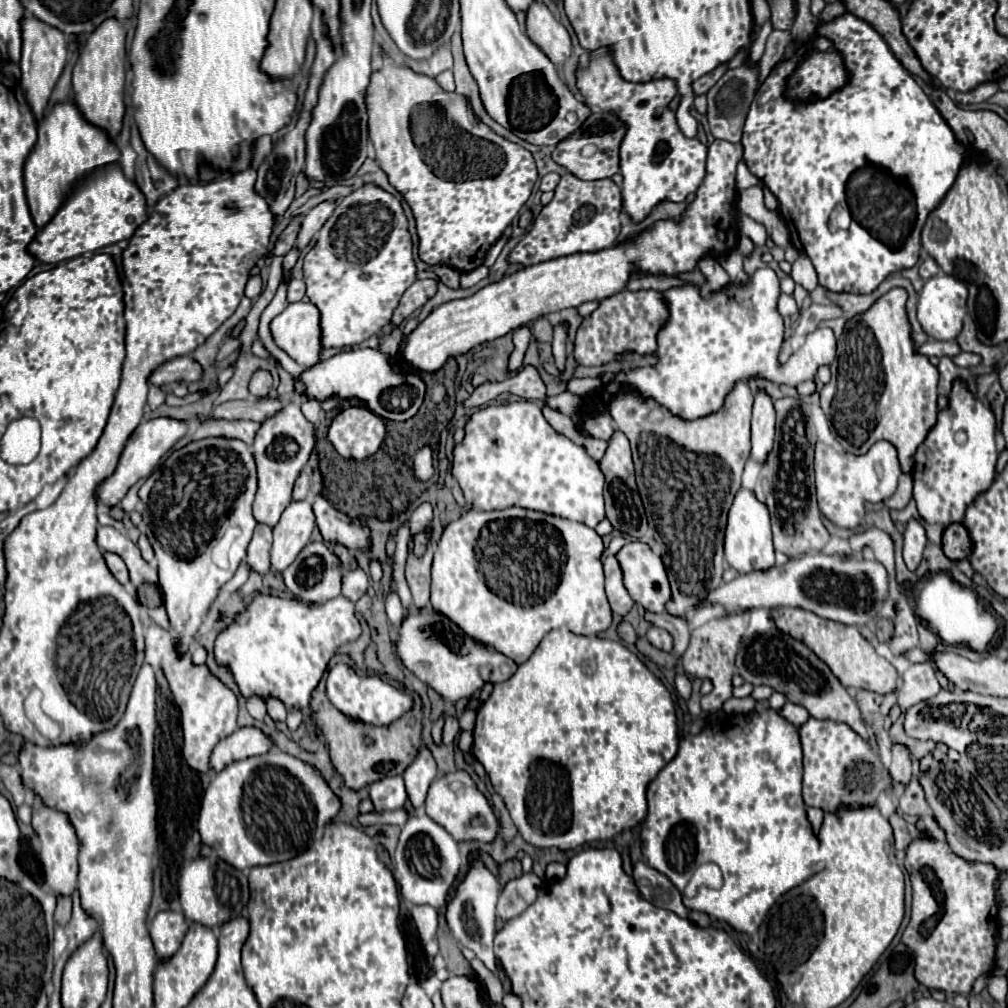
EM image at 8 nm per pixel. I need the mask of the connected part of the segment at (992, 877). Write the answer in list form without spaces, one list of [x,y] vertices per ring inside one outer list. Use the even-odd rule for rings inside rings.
[[[931,837],[913,839],[907,847],[905,869],[909,871],[913,885],[913,907],[911,921],[903,931],[903,943],[915,953],[915,975],[917,981],[929,989],[939,989],[945,993],[967,995],[973,987],[973,981],[991,971],[995,959],[995,935],[999,929],[997,921],[997,889],[1001,871],[991,863],[967,861],[951,851],[947,841],[935,841]],[[975,875],[981,875],[987,883],[979,887]]]

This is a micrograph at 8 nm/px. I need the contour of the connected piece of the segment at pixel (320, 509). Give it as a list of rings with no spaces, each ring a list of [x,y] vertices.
[[[321,493],[313,497],[313,513],[325,541],[343,543],[347,549],[369,547],[369,531],[351,521],[345,513],[335,511]]]

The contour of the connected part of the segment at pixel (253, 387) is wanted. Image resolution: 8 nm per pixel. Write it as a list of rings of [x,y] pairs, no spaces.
[[[257,369],[257,371],[253,373],[253,377],[251,377],[249,391],[251,391],[251,395],[263,397],[263,395],[269,393],[271,385],[273,385],[273,377],[271,377],[271,373],[265,371],[265,369]]]

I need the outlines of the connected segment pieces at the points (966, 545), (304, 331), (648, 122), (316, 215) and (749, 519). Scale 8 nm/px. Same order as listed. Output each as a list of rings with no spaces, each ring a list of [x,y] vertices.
[[[953,523],[943,533],[943,551],[949,559],[961,561],[973,553],[973,541],[965,525]]]
[[[289,303],[283,313],[271,321],[275,343],[301,367],[321,361],[321,327],[319,309],[313,303]]]
[[[597,49],[591,53],[589,67],[577,71],[577,87],[589,105],[597,105],[605,111],[619,109],[621,121],[627,125],[627,135],[621,143],[621,197],[623,211],[633,223],[645,221],[663,201],[681,203],[699,189],[705,177],[707,147],[699,143],[699,139],[687,139],[677,127],[675,113],[667,109],[669,101],[677,95],[671,79],[629,83],[621,79],[609,51]]]
[[[321,203],[321,205],[317,205],[315,209],[311,209],[311,211],[305,215],[305,219],[303,219],[303,223],[301,223],[301,229],[299,229],[297,245],[295,245],[299,251],[309,245],[309,241],[313,239],[313,235],[315,235],[315,233],[325,225],[325,221],[331,217],[333,209],[335,209],[333,203]]]
[[[739,489],[739,493],[735,495],[735,501],[729,509],[729,521],[727,521],[727,531],[725,531],[725,559],[739,573],[767,571],[767,569],[775,567],[769,511],[747,489]]]

